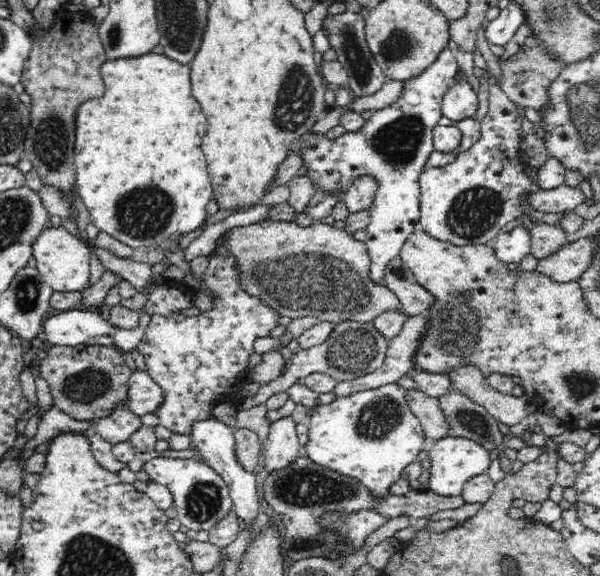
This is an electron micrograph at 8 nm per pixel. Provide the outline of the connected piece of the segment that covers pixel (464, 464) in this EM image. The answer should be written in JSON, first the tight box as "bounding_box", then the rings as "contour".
{"bounding_box":[429,434,491,496],"contour":[[[448,434],[439,441],[429,442],[430,451],[430,478],[429,489],[439,496],[459,496],[466,482],[479,474],[483,474],[489,468],[491,459],[489,451],[483,449],[479,443],[469,439],[455,437]]]}

